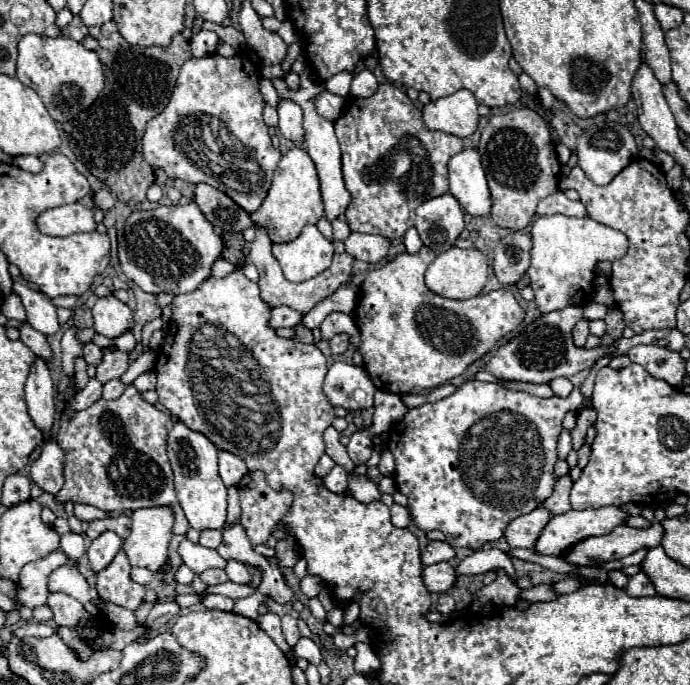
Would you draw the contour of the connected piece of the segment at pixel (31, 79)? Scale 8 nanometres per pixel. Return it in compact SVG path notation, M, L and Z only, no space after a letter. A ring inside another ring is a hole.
M36 34L22 36L18 44L18 74L16 78L38 92L46 110L56 122L72 120L86 110L104 88L104 66L96 52L84 48L80 42L58 36L44 38ZM54 98L54 100L52 100Z

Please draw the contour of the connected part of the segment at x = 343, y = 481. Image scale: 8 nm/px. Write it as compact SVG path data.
M334 466L332 472L324 478L324 486L334 494L344 494L348 490L348 474L344 466Z

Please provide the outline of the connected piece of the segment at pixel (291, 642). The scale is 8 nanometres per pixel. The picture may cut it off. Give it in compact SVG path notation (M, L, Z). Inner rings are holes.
M282 616L282 634L284 638L286 638L286 642L288 642L288 646L290 646L290 652L288 652L288 660L292 662L296 656L294 656L294 646L296 646L296 642L302 638L302 634L300 634L300 630L298 630L298 626L296 626L296 618L292 618L292 616Z

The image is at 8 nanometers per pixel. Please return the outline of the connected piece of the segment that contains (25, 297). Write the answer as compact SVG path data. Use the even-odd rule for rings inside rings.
M20 282L12 284L12 292L22 298L22 304L28 314L26 322L34 330L42 332L44 336L52 336L58 332L60 324L58 324L58 316L56 316L56 306L44 292L40 292L38 288L32 288L28 284L20 284Z

